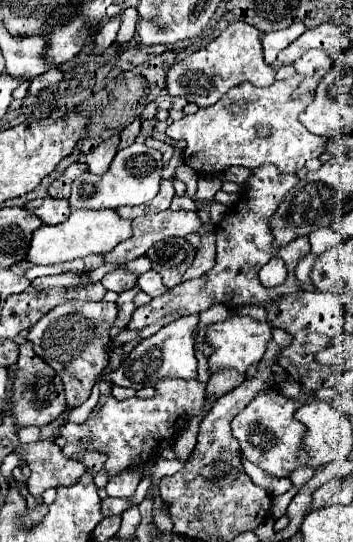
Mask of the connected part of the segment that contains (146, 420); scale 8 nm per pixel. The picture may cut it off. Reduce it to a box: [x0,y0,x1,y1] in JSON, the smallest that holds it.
[60,378,206,474]

